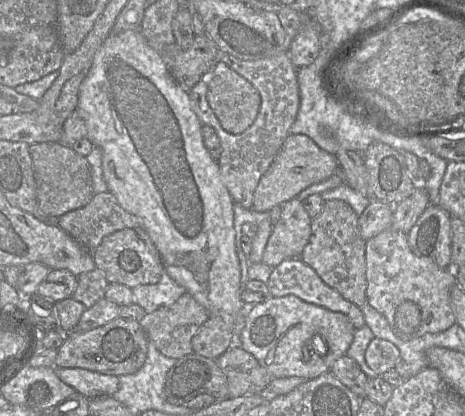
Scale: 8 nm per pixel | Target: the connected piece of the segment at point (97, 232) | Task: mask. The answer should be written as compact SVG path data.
M109 192L94 194L91 200L81 208L65 213L57 218L57 225L84 248L93 251L102 239L115 231L141 226L141 220L125 211Z

